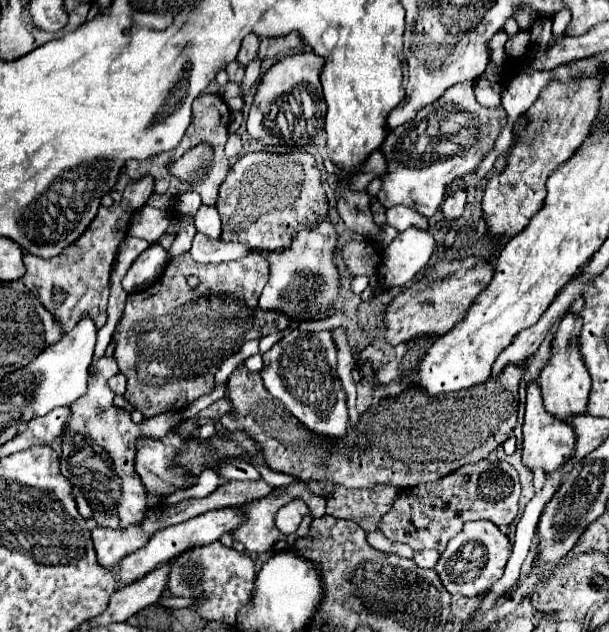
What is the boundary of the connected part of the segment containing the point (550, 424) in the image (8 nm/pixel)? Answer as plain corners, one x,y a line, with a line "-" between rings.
528,382
526,414
524,414
524,450
522,450
524,464
530,466
532,470
542,468
544,472
554,472
560,466
564,466
566,460
572,458
574,444
576,444
576,434
570,422
560,422
558,418
552,418
552,414
544,410
540,386
536,382

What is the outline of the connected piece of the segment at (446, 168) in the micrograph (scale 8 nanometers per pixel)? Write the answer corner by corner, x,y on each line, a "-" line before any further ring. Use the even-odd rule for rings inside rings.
474,80
452,86
442,98
420,110
414,120
386,134
380,150
388,158
388,170
380,176
382,190
378,192
378,202
384,208
404,204
432,218
444,200
446,186
482,162
504,124
506,112
502,108
488,110
476,102

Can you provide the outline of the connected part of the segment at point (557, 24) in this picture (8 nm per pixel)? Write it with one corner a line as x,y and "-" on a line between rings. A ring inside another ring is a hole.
564,9
558,12
552,18
552,38
550,42
555,42
562,34
565,33
566,27
571,20
571,13
569,10

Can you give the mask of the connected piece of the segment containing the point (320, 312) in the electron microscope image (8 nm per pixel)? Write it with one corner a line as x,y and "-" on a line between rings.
324,216
320,218
318,226
298,230
290,246
286,246
284,250
274,252
256,250
270,264
270,278
260,294
258,306
262,310
276,310
286,314
286,318
290,318
292,324
328,318
328,310
332,308
332,304
340,294
340,274
338,266
332,260
336,242
338,242
336,228
330,222
330,218

